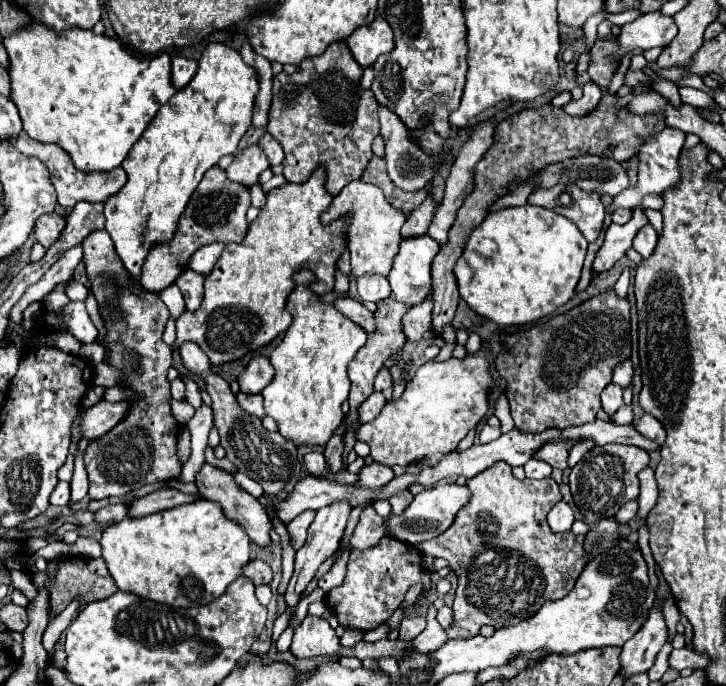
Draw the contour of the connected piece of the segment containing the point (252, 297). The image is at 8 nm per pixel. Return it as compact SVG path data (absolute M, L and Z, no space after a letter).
M316 170L310 180L304 184L290 184L286 182L284 186L268 192L266 206L260 208L258 218L250 224L246 238L240 244L226 244L220 260L216 262L214 270L206 276L204 282L204 300L202 306L196 312L184 312L176 320L176 340L190 340L196 342L206 356L210 358L212 364L226 364L232 360L240 360L248 352L254 352L262 346L272 344L282 332L288 330L292 316L286 310L286 298L294 288L292 276L300 268L308 268L316 274L316 284L314 292L318 296L330 292L334 288L334 270L336 270L336 260L340 258L342 250L346 248L346 226L338 220L330 226L322 226L320 214L332 204L332 196L324 188L324 172Z

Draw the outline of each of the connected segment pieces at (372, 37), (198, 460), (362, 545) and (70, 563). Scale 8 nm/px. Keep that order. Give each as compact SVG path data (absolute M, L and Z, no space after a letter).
M376 16L376 20L368 26L360 26L354 30L354 34L346 40L348 48L352 50L356 62L366 68L376 62L380 54L394 50L394 36L392 28L382 16Z
M200 406L194 414L194 418L188 422L188 430L192 436L192 454L186 462L186 468L180 474L182 482L192 482L196 472L204 464L204 450L208 446L208 434L212 430L212 410L210 406Z
M368 506L360 514L360 522L354 530L354 536L350 538L350 546L358 550L366 550L378 544L380 538L388 536L386 532L386 518L376 514L374 506Z
M64 556L62 562L58 562L58 574L52 580L46 580L46 576L42 572L36 572L34 568L30 572L34 572L34 576L32 576L34 586L44 584L50 590L50 612L52 614L60 614L72 600L80 600L80 608L78 608L78 612L80 612L88 602L104 600L104 598L118 592L116 582L114 580L110 582L110 572L108 572L106 562L102 558L88 560L88 558L80 558L80 556L78 558Z

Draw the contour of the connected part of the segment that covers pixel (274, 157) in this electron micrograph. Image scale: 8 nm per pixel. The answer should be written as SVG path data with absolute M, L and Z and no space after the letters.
M266 132L266 134L260 138L258 146L266 152L266 156L268 156L268 160L270 160L270 164L272 164L272 166L282 164L282 160L284 160L284 152L282 152L280 142L278 142L274 136L270 136L270 134Z

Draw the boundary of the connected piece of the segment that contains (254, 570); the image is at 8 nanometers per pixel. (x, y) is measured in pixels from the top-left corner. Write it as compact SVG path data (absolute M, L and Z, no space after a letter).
M250 560L244 566L244 576L250 578L254 582L254 586L258 586L258 584L270 584L272 578L274 578L272 568L264 560Z

